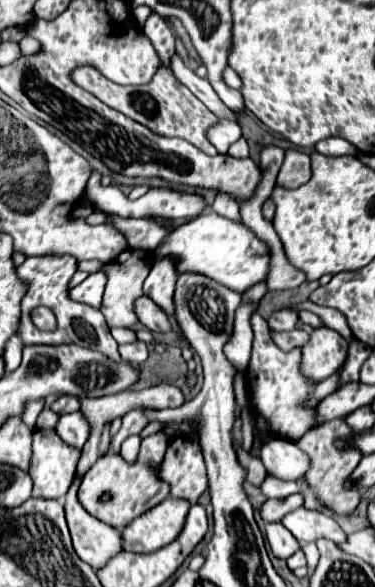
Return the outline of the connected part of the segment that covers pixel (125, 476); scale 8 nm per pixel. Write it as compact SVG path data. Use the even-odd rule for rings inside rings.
M164 432L152 434L142 440L140 448L142 450L138 454L138 462L132 462L132 464L126 462L120 454L108 450L104 456L100 456L94 462L94 466L86 472L84 478L75 479L70 486L72 488L76 484L78 489L80 486L80 490L76 490L76 498L78 493L78 500L84 506L84 510L88 510L94 518L118 530L124 530L128 522L148 512L170 494L168 484L156 476L158 464L164 460L166 448L168 448L168 436Z

